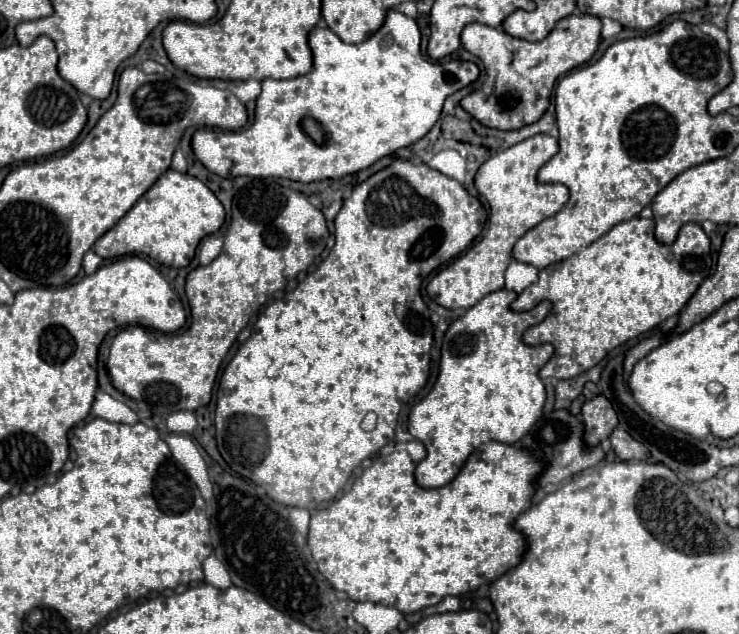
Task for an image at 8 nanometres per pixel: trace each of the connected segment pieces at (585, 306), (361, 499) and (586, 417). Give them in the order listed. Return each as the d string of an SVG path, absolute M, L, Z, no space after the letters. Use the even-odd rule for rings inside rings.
M634 217L618 223L606 235L602 235L600 239L596 239L592 245L572 255L570 259L542 269L538 283L526 287L510 305L510 309L512 311L532 309L540 301L548 299L552 303L554 321L542 321L530 327L522 339L526 345L552 343L556 347L556 355L570 357L578 365L578 371L582 373L600 363L612 349L637 338L642 333L648 333L656 325L664 323L668 317L678 315L688 303L688 299L696 293L698 285L708 277L708 273L710 273L710 239L706 237L706 233L698 223L682 225L678 239L670 245L662 245L654 239L654 221Z
M420 441L396 443L388 457L376 459L354 479L348 493L310 517L308 547L318 571L336 591L344 591L352 601L372 601L396 607L402 613L416 613L440 603L448 595L462 595L488 585L518 565L526 549L526 539L514 529L514 521L532 503L530 499L536 491L534 477L542 473L542 457L534 451L526 457L518 445L490 441L480 445L456 479L440 489L416 485L416 459L424 457L426 449Z
M602 395L586 401L582 405L582 423L584 423L584 443L586 447L596 447L606 441L614 427L618 425L618 417Z

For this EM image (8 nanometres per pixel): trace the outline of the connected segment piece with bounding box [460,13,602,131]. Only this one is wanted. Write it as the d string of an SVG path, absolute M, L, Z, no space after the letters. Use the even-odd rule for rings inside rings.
M574 13L556 23L550 35L542 41L530 43L508 35L502 27L488 27L482 23L470 23L462 31L462 47L472 55L478 55L486 69L486 81L480 91L466 95L460 105L478 123L492 129L520 129L542 117L550 105L554 83L560 75L590 61L600 43L602 23L594 15Z

